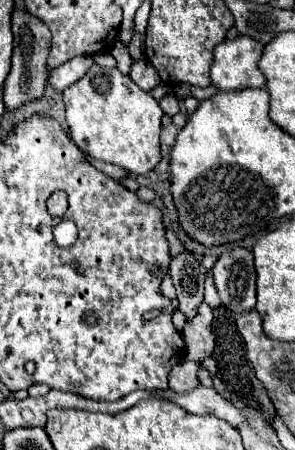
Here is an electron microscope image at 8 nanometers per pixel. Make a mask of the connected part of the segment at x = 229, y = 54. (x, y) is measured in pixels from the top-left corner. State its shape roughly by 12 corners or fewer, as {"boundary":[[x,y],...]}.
{"boundary":[[238,36],[212,54],[220,92],[264,88],[260,42]]}

